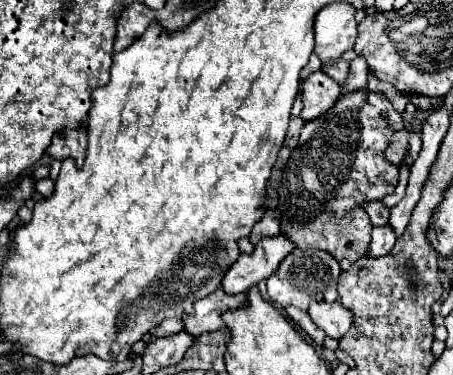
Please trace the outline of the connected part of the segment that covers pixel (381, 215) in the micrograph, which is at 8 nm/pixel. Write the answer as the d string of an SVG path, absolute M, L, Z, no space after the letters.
M368 202L368 204L364 204L364 208L366 208L366 212L368 212L374 226L380 226L380 224L388 222L390 212L382 202Z

